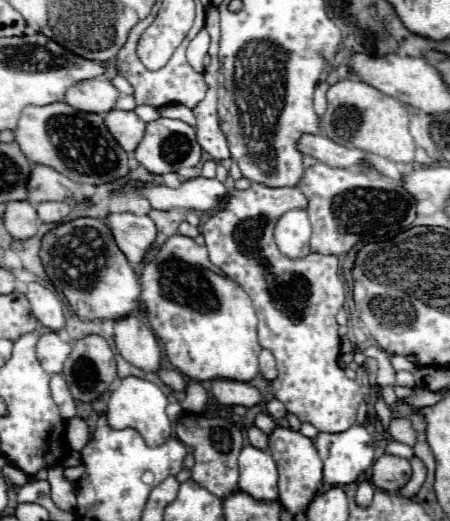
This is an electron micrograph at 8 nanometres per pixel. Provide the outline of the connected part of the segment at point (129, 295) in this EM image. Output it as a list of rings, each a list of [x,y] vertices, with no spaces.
[[[82,217],[54,227],[42,239],[40,257],[46,275],[62,291],[82,321],[124,319],[140,309],[140,277],[130,267],[126,255],[118,249],[106,221]]]

